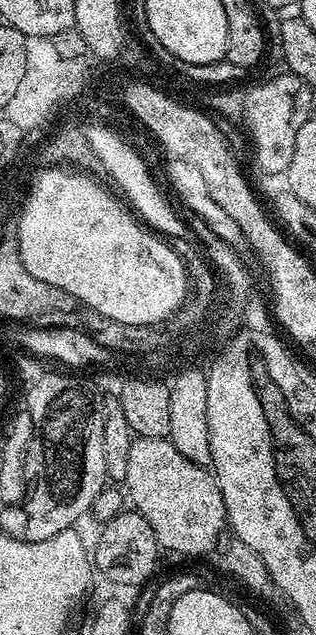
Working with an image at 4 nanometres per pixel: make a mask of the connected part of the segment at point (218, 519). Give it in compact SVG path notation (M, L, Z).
M137 437L132 440L130 453L128 454L127 475L124 479L123 487L127 492L127 499L131 504L132 510L140 513L147 521L147 525L151 525L151 529L155 529L157 542L164 550L166 547L167 550L174 551L177 555L205 555L220 541L221 534L226 534L227 520L225 517L225 506L223 505L223 493L219 493L219 485L217 484L216 478L206 468L187 461L187 457L183 457L183 453L179 453L179 449L175 449L173 442L170 442L168 439Z

